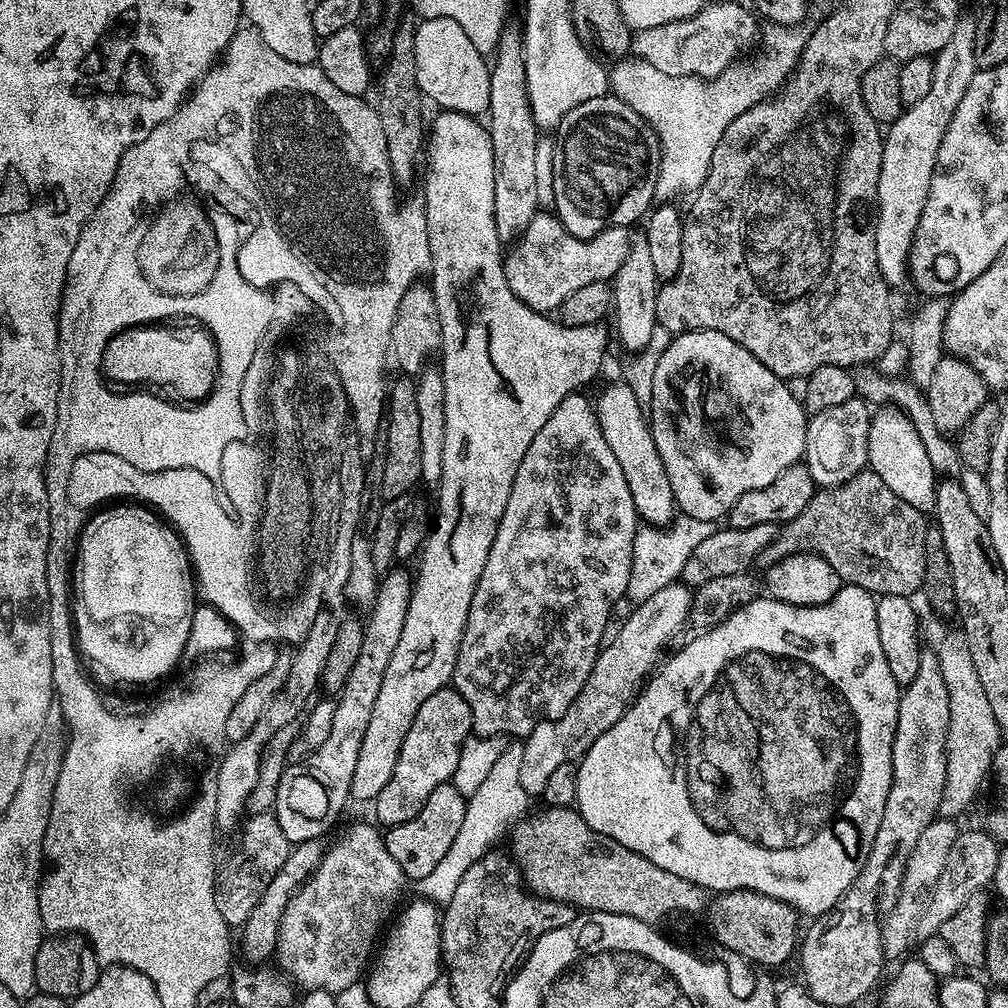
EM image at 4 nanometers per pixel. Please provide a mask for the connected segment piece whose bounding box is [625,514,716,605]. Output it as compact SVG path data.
M683 514L677 515L667 527L639 527L634 540L630 579L625 592L628 602L633 605L646 602L656 591L662 590L663 586L675 583L694 548L703 539L710 538L715 529L715 523L711 520L690 518Z

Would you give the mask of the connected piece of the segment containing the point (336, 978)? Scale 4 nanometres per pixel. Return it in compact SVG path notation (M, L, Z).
M372 822L350 825L332 845L327 845L316 871L289 898L274 951L275 963L282 969L283 975L297 985L300 983L301 989L321 988L333 994L339 994L357 983L373 959L382 929L401 903L400 891L404 884L405 874L398 862L390 858L381 829Z

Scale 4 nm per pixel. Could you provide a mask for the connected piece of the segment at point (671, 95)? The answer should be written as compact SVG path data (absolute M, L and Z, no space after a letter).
M769 23L768 29L763 29L762 44L764 40L764 57L744 68L741 63L735 63L731 68L727 68L720 76L715 76L713 80L701 80L699 76L671 76L662 74L658 66L647 64L639 58L625 58L613 63L610 68L610 92L617 96L630 110L638 113L643 120L656 132L656 137L660 140L660 173L656 183L657 205L667 204L675 201L675 196L680 196L683 192L695 194L702 186L702 182L708 176L708 167L714 158L714 150L726 134L726 126L738 118L750 106L758 102L769 99L773 94L780 91L785 80L796 71L796 64L800 61L800 55L804 49L805 33L799 27L793 26L783 28L780 24Z

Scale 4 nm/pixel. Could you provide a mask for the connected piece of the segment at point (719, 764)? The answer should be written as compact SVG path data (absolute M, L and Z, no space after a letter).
M844 584L830 602L819 604L818 606L806 606L799 608L793 604L787 604L781 600L771 598L757 598L749 602L746 606L737 608L736 611L728 615L727 620L720 623L717 628L709 628L696 634L696 637L685 646L681 652L676 652L668 661L663 661L662 667L645 683L641 693L629 704L628 709L590 746L590 750L579 761L576 773L578 774L578 794L576 795L575 809L580 813L580 817L599 833L600 836L614 838L614 842L622 842L630 850L642 854L654 866L662 866L662 870L670 870L670 874L678 874L678 878L686 878L694 882L700 888L712 894L729 892L730 890L754 890L758 894L766 894L770 898L778 898L786 902L797 913L808 915L808 918L821 916L823 912L828 912L840 901L842 894L858 878L858 874L864 868L866 858L874 846L874 838L878 834L878 826L882 822L882 810L886 810L886 794L890 794L890 782L892 781L892 743L894 742L894 730L898 726L898 706L900 705L900 693L902 685L890 674L890 665L886 663L886 653L882 651L882 642L878 638L878 614L876 613L877 597L871 592L862 590L853 584Z

